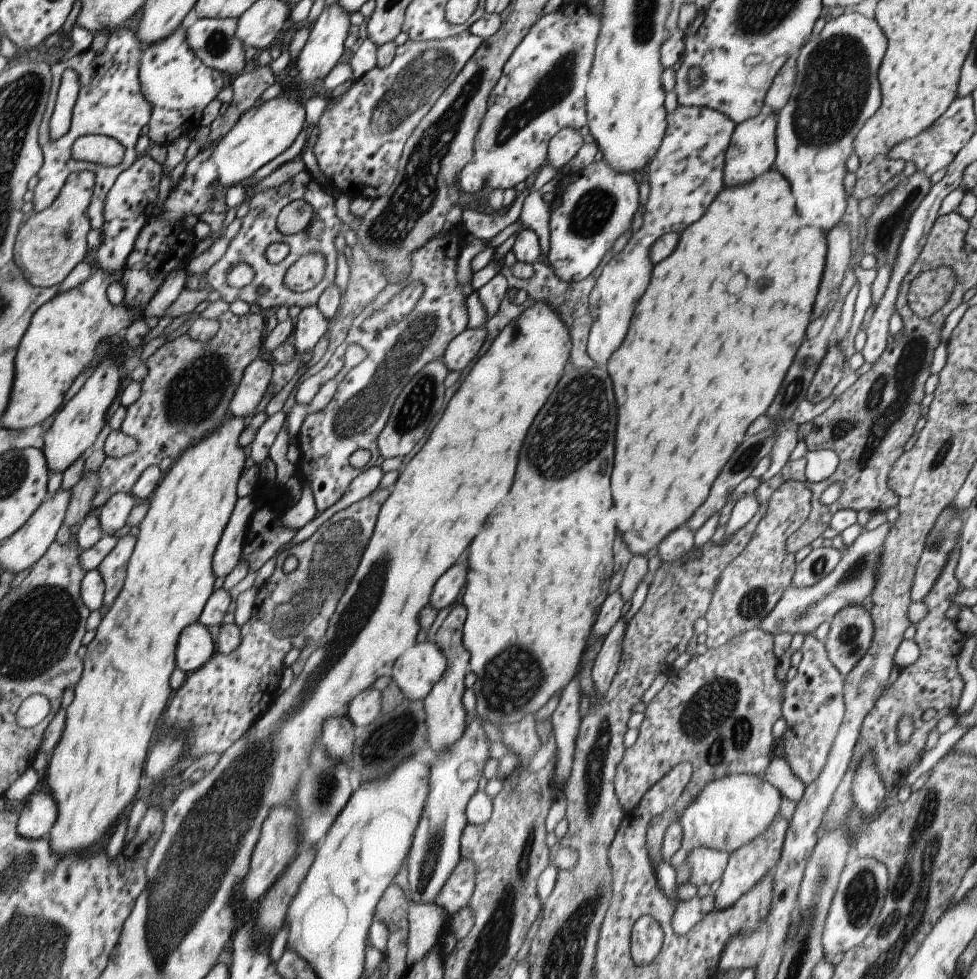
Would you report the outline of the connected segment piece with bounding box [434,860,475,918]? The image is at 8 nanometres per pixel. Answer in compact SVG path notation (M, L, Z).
M460 860L455 870L445 880L445 884L441 885L434 903L443 908L443 912L451 918L458 910L467 906L473 892L473 878L475 878L473 862Z

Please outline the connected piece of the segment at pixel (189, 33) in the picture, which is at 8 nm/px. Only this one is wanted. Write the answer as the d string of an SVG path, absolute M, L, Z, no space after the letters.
M203 18L185 29L185 42L203 64L229 75L243 71L245 48L235 38L237 18Z

